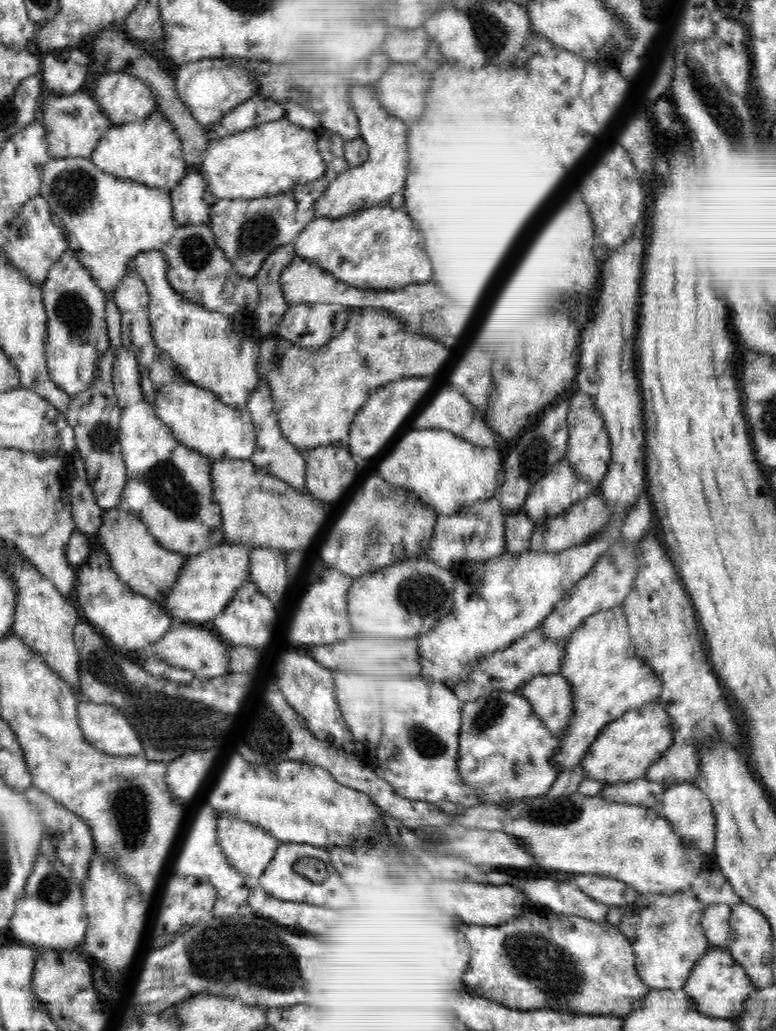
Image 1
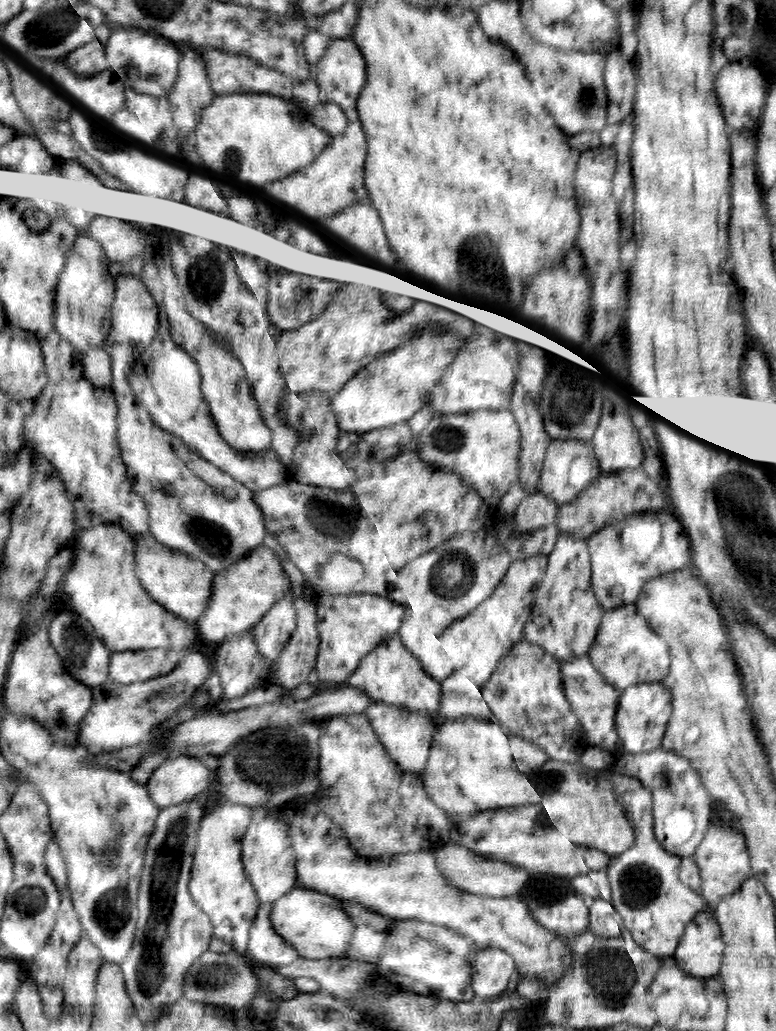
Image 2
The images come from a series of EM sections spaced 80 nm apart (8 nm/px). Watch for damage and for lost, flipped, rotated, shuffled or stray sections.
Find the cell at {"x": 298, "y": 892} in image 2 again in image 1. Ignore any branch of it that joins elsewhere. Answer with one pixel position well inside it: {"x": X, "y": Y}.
{"x": 280, "y": 882}

